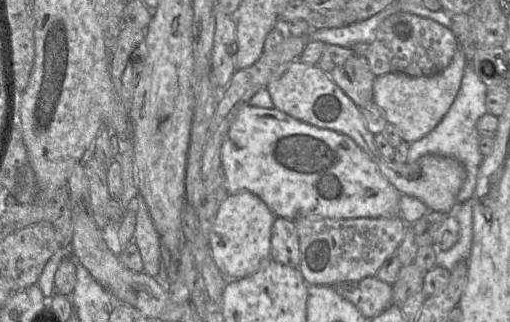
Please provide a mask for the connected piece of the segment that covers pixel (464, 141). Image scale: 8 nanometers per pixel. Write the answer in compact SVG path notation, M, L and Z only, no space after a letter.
M467 63L459 91L448 112L438 125L420 140L410 143L406 163L413 163L427 154L452 157L458 160L465 168L466 177L457 196L458 203L465 202L474 196L477 175L484 159L480 148L480 134L477 130L477 120L486 114L486 96L488 87L476 74L471 63Z

